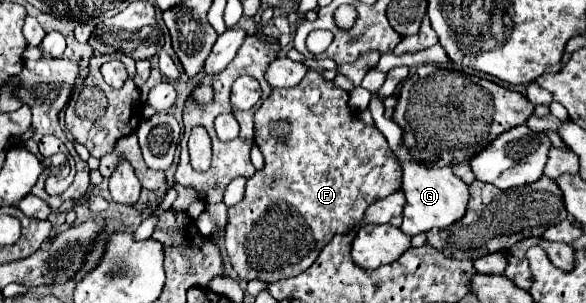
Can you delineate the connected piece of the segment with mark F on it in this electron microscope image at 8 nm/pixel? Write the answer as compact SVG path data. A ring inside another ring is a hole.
M309 72L307 78L295 86L295 88L275 88L271 92L271 96L267 100L263 100L261 108L255 112L253 116L253 122L255 122L255 144L259 146L259 150L263 152L263 158L265 158L265 168L255 172L253 178L247 180L247 190L245 190L245 196L239 204L235 206L229 206L229 220L227 220L227 226L225 226L225 250L229 254L229 260L231 260L231 266L235 268L235 272L239 274L241 280L253 280L253 278L259 278L263 282L275 282L275 280L281 280L281 278L293 278L293 276L299 276L301 272L305 272L313 262L315 258L319 256L321 248L335 236L335 234L347 234L353 226L357 226L361 220L363 220L363 214L367 212L367 206L375 204L379 198L387 198L391 194L395 194L399 188L401 188L401 174L399 174L399 160L391 154L391 148L387 146L387 140L383 138L383 134L373 128L373 126L365 126L359 122L357 118L357 112L353 112L349 106L347 106L347 92L337 88L333 82L327 82L323 80L321 74L317 72Z

